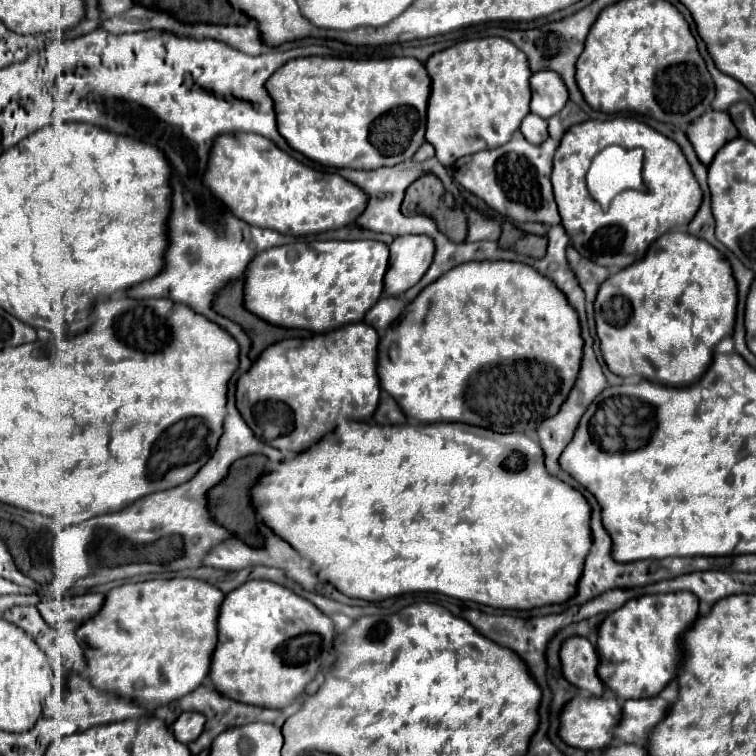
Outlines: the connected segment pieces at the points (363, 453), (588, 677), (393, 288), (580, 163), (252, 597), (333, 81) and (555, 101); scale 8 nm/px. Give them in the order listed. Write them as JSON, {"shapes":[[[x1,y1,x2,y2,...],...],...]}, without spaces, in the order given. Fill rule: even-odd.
{"shapes":[[[346,421,338,425,336,431,328,433,320,443,316,443,316,447,304,451,304,455,284,463,278,471,266,473,252,491,252,503,262,521,276,535,288,541,298,553,308,557,322,579,332,583,344,595,366,601,382,601,412,591,434,591,454,599,482,603,494,609,528,611,534,607,558,605,576,595,576,583,580,581,580,571,584,571,584,559,592,549,590,505,580,491,556,479,554,475,548,475,540,443,522,433,500,435,466,423,370,425,362,421]],[[584,637,566,639,560,649,560,659,564,677,572,685,592,693,594,697,604,693,604,681,600,681,598,675,598,655,590,641]],[[428,235,396,237,390,245,390,267,386,271,386,293,402,295,414,287,432,265,436,245]],[[616,117,610,121,584,121,578,125,572,125,554,155,554,171,552,171,552,185,554,185,554,197,558,203,558,211,562,217,562,225,574,245,574,249,594,261,596,265,602,265,610,271,620,271,624,267,630,267,632,263,640,261,648,247,664,233,668,233,674,227,686,227,694,215,698,213,700,205,702,205,702,189,682,153,682,149,678,147,678,143,674,143,672,139,664,137,662,133,654,131,652,127,648,127,642,121,630,119,630,117],[608,145,620,145,620,147,640,147,644,149,644,183,646,183,646,191,640,193,624,193,618,195,616,201,610,205,608,211,602,211,600,205,590,197,590,193,586,193,586,171,594,159,596,153,600,153,604,147]],[[248,581,230,591,220,607,218,645,212,655,210,677,216,689,240,703,250,703,268,709,282,709,304,693,308,683,322,671,324,653,332,653,336,639,334,621,322,613,314,603,302,599,284,585,272,581]],[[300,57,280,67,266,83,278,105,278,131,294,151,326,167,378,169,410,161,424,143,426,105,430,77,424,63,412,57,390,59,340,59,340,57]],[[538,71,530,77,532,101,530,111,542,119,550,119,568,103,568,89,556,71]]]}

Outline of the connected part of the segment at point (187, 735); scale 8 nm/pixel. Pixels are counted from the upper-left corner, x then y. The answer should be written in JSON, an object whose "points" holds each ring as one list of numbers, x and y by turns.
{"points":[[182,713,172,725,172,729,176,733,176,739,188,745,200,737,200,733,204,731,204,725,206,725,206,717,202,713]]}

